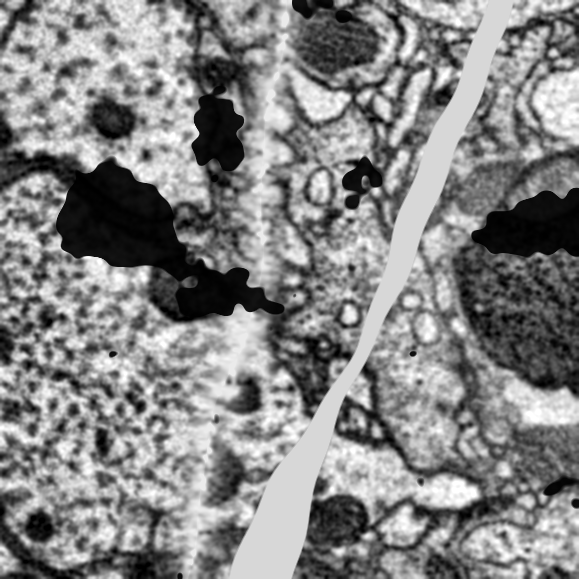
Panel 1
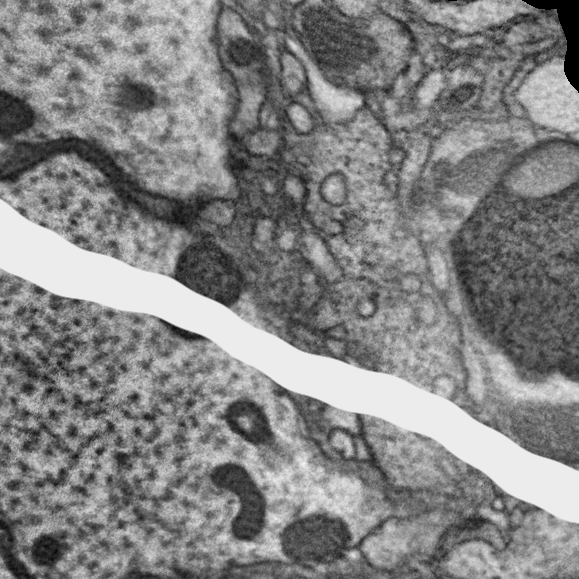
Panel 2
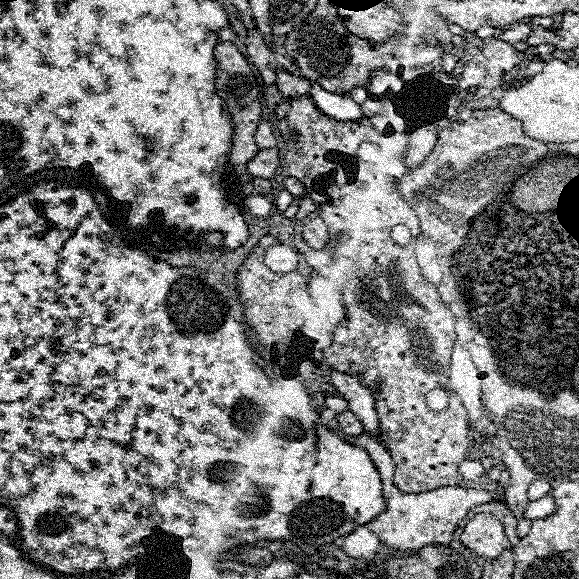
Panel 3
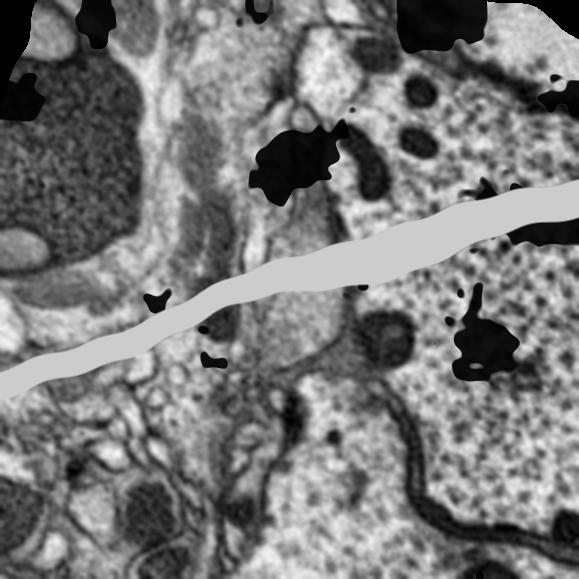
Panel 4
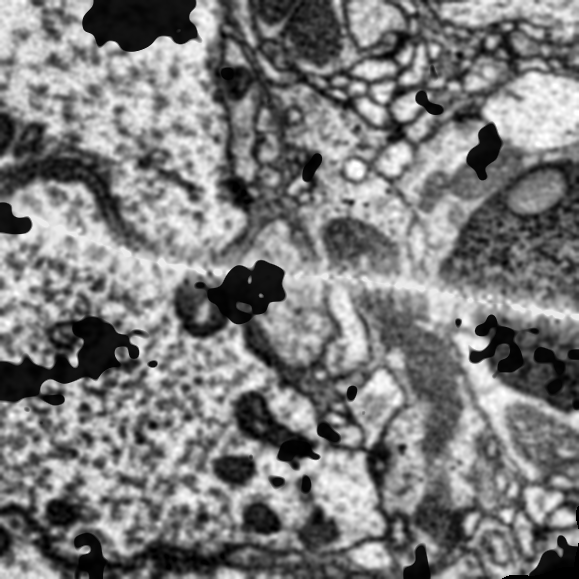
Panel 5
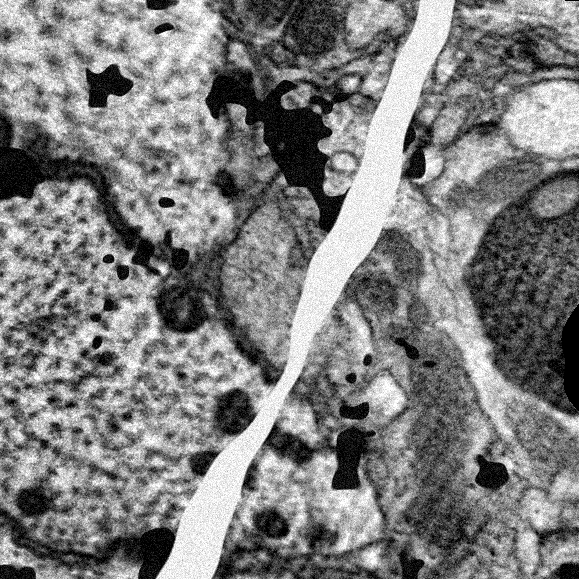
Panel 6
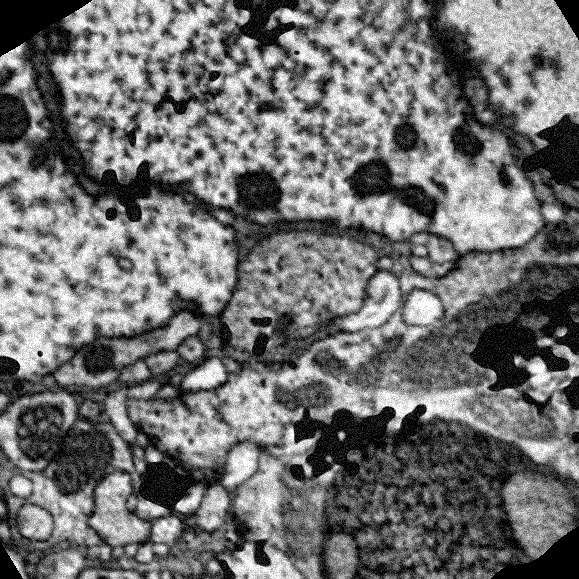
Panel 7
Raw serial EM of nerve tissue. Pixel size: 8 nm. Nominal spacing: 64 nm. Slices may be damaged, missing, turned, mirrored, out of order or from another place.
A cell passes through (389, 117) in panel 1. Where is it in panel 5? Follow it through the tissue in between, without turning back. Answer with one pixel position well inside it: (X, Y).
(384, 92)

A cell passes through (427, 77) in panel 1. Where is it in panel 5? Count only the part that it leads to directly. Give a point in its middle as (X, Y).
(405, 107)

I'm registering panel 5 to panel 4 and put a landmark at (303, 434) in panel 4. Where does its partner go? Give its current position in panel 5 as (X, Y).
(216, 175)

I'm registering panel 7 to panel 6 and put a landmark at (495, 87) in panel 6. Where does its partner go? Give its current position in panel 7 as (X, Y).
(210, 560)

